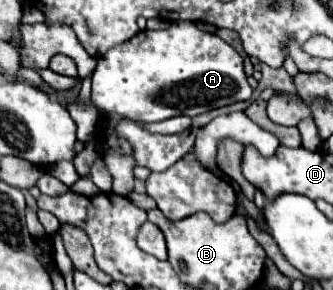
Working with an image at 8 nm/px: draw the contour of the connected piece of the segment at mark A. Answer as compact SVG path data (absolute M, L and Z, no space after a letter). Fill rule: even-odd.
M177 21L161 31L139 31L131 41L111 47L105 55L99 57L99 63L93 71L93 105L103 113L117 113L127 119L151 123L165 121L175 115L195 117L209 109L231 105L235 101L245 101L251 97L251 85L243 71L241 55L225 43L215 33L201 31L191 21Z

